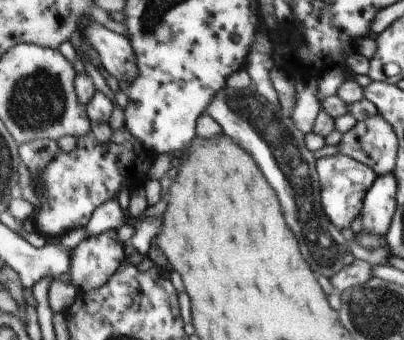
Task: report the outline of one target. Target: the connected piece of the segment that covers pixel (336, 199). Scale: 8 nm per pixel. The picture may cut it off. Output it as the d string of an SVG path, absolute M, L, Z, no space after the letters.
M340 153L315 159L315 171L319 181L319 199L327 219L339 230L350 229L352 220L361 212L366 192L376 180L375 172L364 163Z

